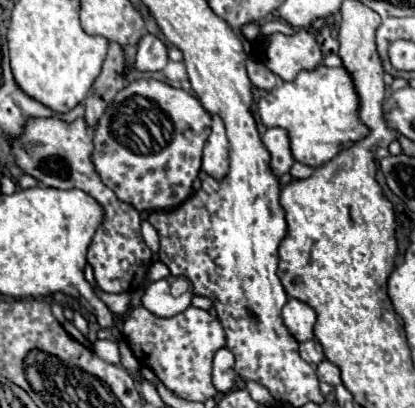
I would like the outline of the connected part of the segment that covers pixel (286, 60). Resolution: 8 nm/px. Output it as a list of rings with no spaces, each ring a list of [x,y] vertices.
[[[298,29],[294,35],[274,33],[268,37],[264,65],[282,81],[292,81],[300,71],[316,69],[324,57],[314,33]]]

